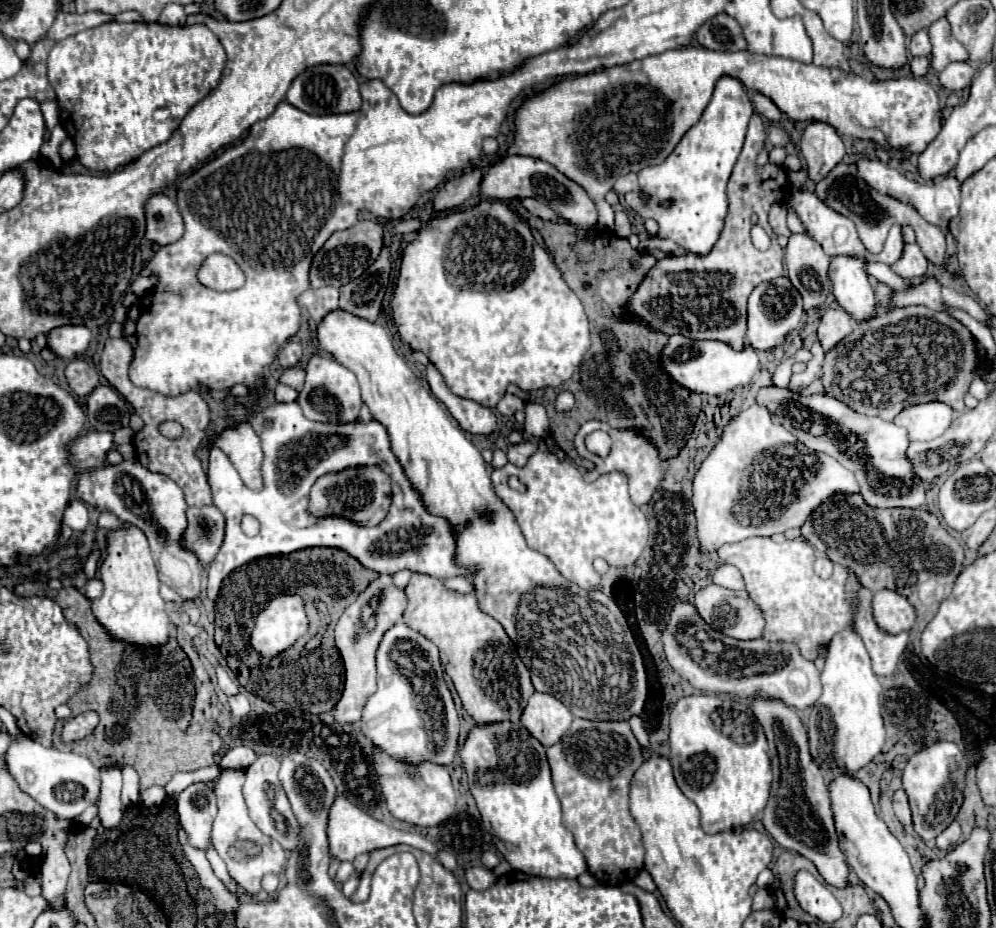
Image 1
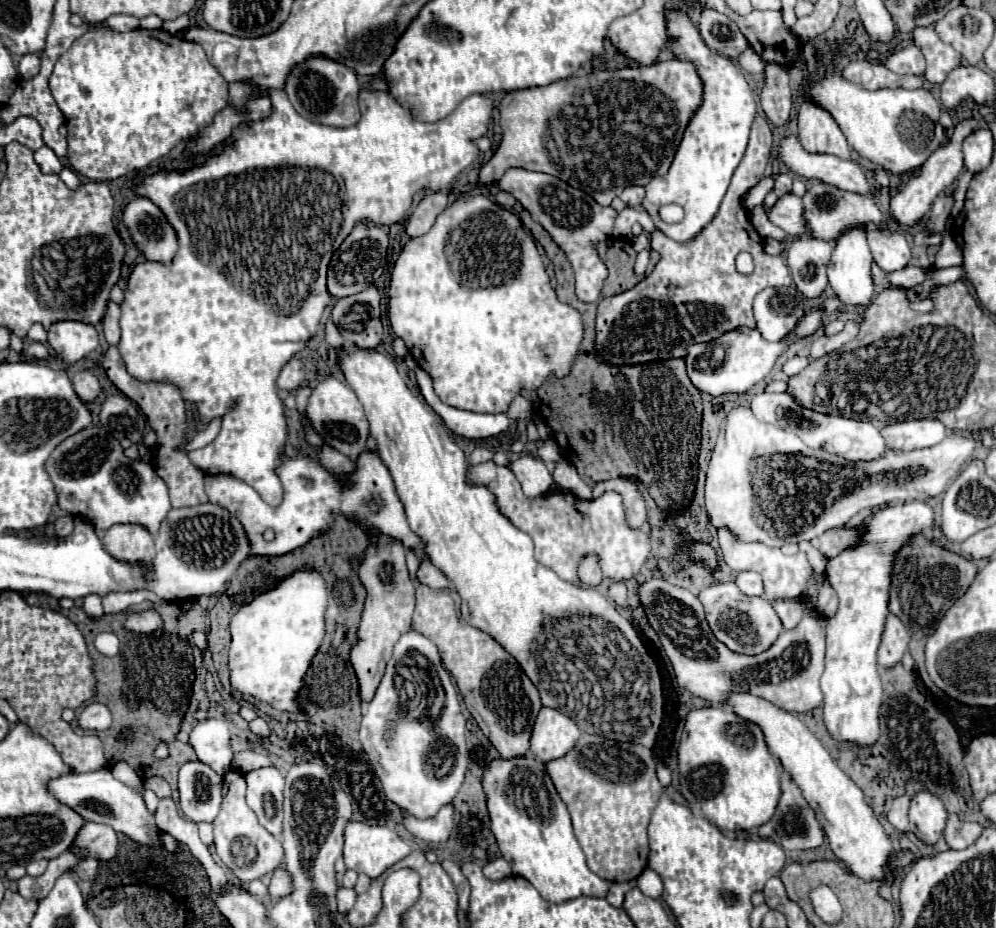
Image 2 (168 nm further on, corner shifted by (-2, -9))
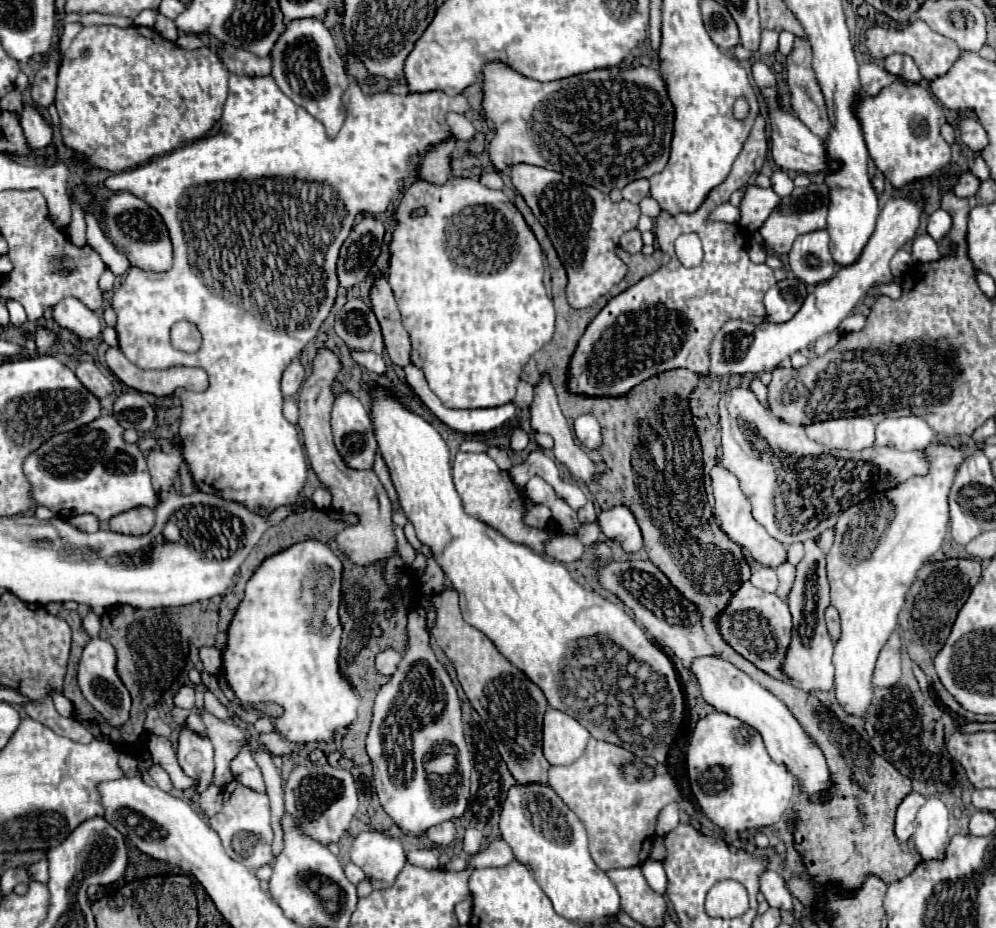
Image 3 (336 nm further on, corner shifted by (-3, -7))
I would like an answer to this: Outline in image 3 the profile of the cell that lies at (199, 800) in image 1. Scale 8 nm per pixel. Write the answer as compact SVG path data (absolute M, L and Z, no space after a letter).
M182 728L178 738L178 764L186 776L196 778L194 792L202 794L212 784L214 774L214 750L208 738L200 738L198 734Z

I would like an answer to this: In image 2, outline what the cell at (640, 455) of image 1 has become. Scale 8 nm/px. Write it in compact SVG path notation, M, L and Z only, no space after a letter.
M617 478L617 480L599 482L593 488L593 498L601 496L607 490L619 492L623 496L623 508L625 508L627 524L631 528L641 528L645 524L645 518L647 518L647 508L645 508L645 500L643 500L641 492L635 486L635 480L631 480L631 478Z

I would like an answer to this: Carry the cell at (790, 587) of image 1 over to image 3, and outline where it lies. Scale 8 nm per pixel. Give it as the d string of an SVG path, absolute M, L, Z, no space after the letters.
M720 464L714 466L712 470L712 490L714 490L714 498L716 498L716 516L720 520L720 528L728 534L728 538L736 544L740 544L750 558L754 558L758 564L768 566L768 568L778 568L786 562L786 548L774 540L750 514L750 504L746 500L746 496L740 492L738 480L734 478L734 474L730 474L728 470L722 470Z

